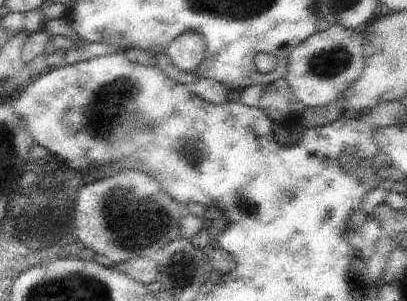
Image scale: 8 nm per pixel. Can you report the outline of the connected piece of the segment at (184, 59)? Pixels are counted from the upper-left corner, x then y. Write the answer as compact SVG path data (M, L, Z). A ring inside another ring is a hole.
M196 31L181 34L165 52L174 66L186 72L196 72L207 51L206 39Z

